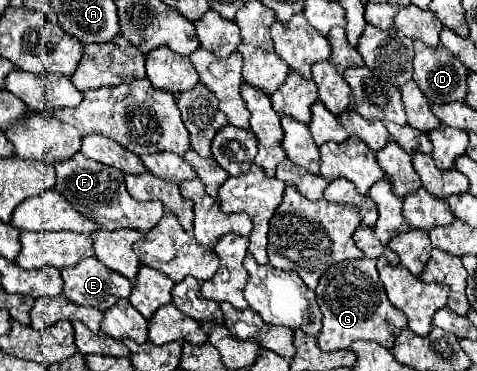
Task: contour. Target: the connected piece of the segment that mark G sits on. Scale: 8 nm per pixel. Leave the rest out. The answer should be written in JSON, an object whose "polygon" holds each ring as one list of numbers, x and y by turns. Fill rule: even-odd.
{"polygon":[[370,258,346,260,330,266,320,278,316,298,324,314,318,346,328,352,348,348,354,340,374,340,384,348,392,348,396,336,408,324,406,314,390,304,376,272,376,260]]}

